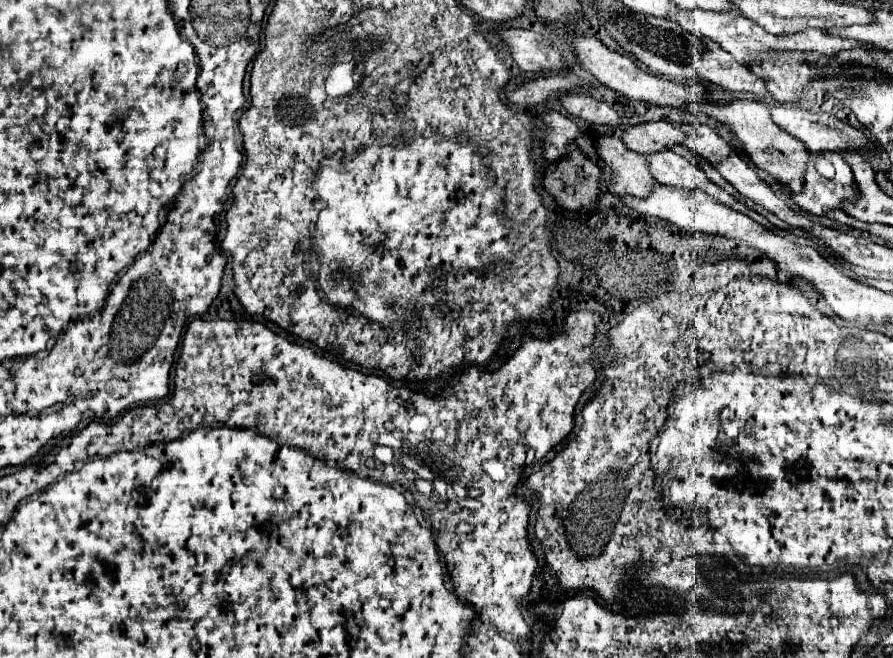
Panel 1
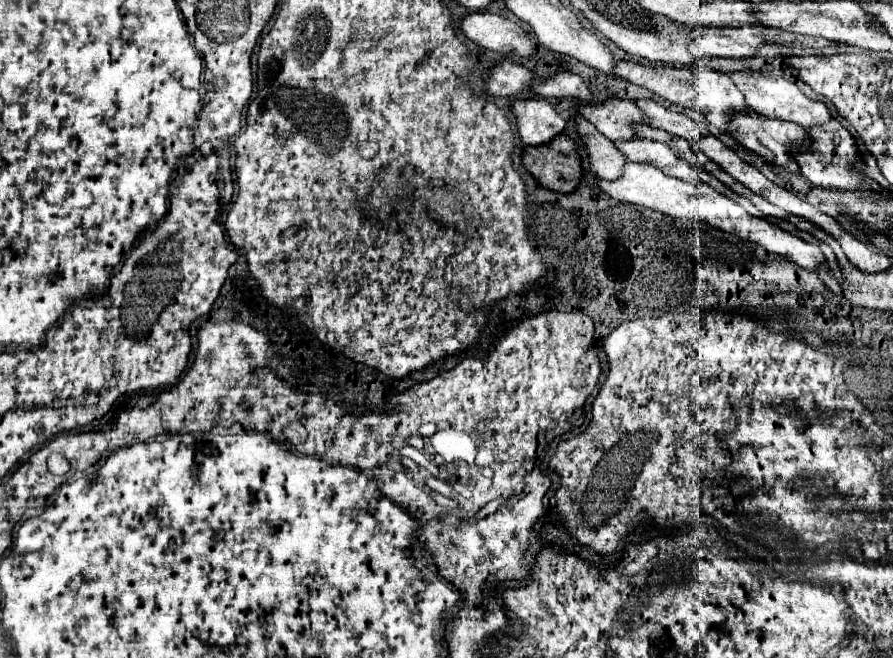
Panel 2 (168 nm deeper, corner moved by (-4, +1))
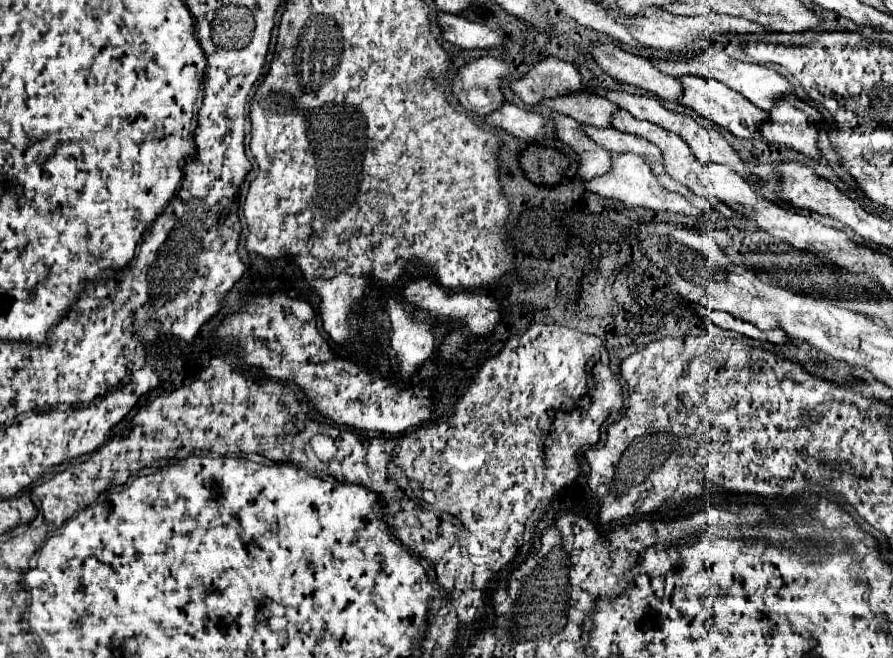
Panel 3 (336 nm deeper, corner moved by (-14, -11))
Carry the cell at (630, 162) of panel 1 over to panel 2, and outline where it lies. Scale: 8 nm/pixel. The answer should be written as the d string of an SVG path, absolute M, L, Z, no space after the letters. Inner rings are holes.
M576 116L576 130L586 146L588 158L590 158L590 170L598 178L616 180L622 176L622 166L626 164L624 154L616 150L612 140L604 138L596 126L592 126L582 116Z

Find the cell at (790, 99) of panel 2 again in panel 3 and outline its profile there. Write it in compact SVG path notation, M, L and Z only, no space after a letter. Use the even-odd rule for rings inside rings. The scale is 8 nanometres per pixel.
M704 50L702 54L696 54L688 60L652 60L654 66L658 66L658 70L662 74L668 74L672 78L682 78L682 76L704 76L704 78L712 78L718 80L722 84L726 84L728 88L732 88L734 92L742 94L744 98L748 98L754 106L762 108L762 110L772 110L778 100L782 100L786 94L796 94L794 84L780 76L772 66L762 66L762 64L754 64L754 62L742 62L742 60L724 60L722 54L714 54Z

